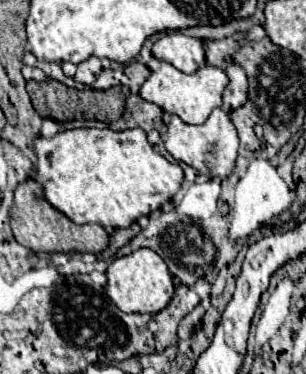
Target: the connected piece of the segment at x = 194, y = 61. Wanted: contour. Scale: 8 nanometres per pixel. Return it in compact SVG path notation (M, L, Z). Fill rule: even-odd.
M177 30L165 32L153 44L153 56L173 64L181 72L195 72L201 64L205 64L203 42L199 38L185 36Z

